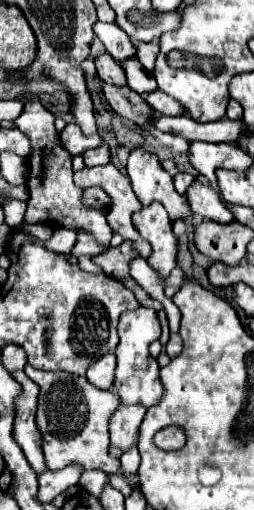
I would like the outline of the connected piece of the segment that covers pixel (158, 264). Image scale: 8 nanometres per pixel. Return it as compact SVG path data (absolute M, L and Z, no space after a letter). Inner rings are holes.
M152 203L140 209L132 215L132 225L152 245L152 255L148 257L148 263L166 281L170 277L170 271L176 267L178 241L172 233L172 223L164 205Z

